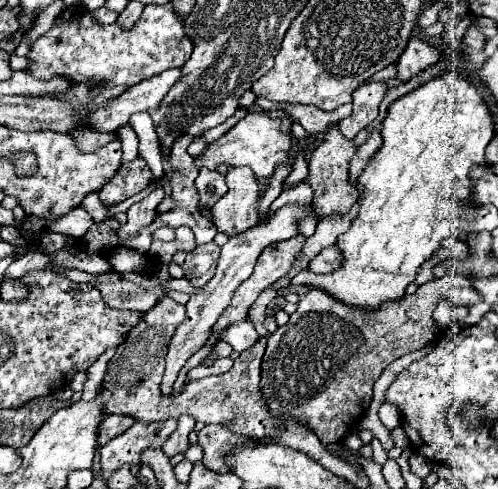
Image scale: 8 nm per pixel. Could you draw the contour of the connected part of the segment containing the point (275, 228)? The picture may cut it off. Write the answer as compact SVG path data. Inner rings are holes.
M289 204L289 206L283 206L279 208L267 224L259 224L257 228L251 228L247 232L243 232L241 236L233 236L229 238L229 242L221 248L221 256L217 260L217 270L215 270L215 276L201 288L201 292L193 294L189 298L189 302L185 304L187 312L185 312L185 320L177 326L171 342L169 342L169 348L167 348L167 356L165 356L165 374L163 374L163 384L161 384L161 390L163 394L171 394L173 390L173 382L177 380L177 374L179 370L183 368L183 364L187 362L189 356L193 356L199 348L203 348L209 340L209 334L211 334L211 328L215 326L217 318L221 316L223 308L229 306L231 298L233 298L233 292L235 288L247 278L251 276L253 268L255 268L255 262L259 258L259 254L263 252L265 246L273 244L273 242L279 242L279 240L287 240L291 236L297 236L297 226L301 222L301 218L305 216L305 208L301 206L295 206L295 204Z

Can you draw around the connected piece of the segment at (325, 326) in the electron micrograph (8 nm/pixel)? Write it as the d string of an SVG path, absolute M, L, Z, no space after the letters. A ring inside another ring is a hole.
M447 272L429 284L419 286L415 294L405 296L407 312L403 308L397 310L397 304L401 304L403 300L385 302L379 310L369 312L341 304L339 300L321 290L309 290L299 300L299 306L289 316L289 322L285 326L279 326L277 332L271 334L267 340L267 350L263 356L263 370L261 370L261 392L263 396L267 396L269 410L275 416L289 414L297 418L309 430L313 430L325 446L331 442L341 442L345 432L347 434L351 432L353 422L357 424L359 418L363 418L365 410L369 408L373 398L373 384L381 376L381 372L393 360L413 350L421 350L425 344L433 342L433 338L437 336L437 326L431 314L440 298L448 299L454 306L471 306L475 302L481 302L481 296L477 296L477 292L471 288L471 278L461 274L454 275L452 272Z

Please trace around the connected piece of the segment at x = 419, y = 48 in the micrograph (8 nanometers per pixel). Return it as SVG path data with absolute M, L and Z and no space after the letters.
M411 38L405 52L397 60L397 78L401 82L409 82L413 76L427 70L437 60L439 60L439 50L437 48L431 48L423 40Z

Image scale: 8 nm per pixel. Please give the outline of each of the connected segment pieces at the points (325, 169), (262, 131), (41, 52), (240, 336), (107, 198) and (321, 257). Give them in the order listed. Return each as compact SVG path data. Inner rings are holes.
M331 126L331 130L325 134L323 142L311 152L309 156L309 176L307 184L313 188L313 210L317 212L317 218L329 218L329 216L345 216L351 206L359 198L359 190L349 184L349 160L355 154L355 146L351 140L343 138L337 126Z
M247 114L241 118L231 130L227 130L219 140L211 142L207 150L195 158L195 166L201 168L211 168L217 170L217 166L229 166L229 168L239 168L239 166L249 166L257 178L269 178L275 168L283 162L287 162L287 152L291 148L291 136L279 132L279 120L269 118L267 114Z
M81 4L67 6L53 22L51 30L47 30L43 36L31 42L27 58L29 66L25 70L33 72L37 80L49 80L49 76L65 76L67 80L73 80L77 84L77 90L65 92L65 96L57 96L59 100L65 100L71 104L71 108L101 108L105 100L111 100L111 96L121 96L121 92L129 90L133 84L139 84L145 78L157 76L163 70L169 68L181 68L185 60L189 60L193 52L193 42L185 36L185 22L173 12L171 4L157 6L157 4L147 4L141 18L135 22L131 30L123 30L119 24L103 26L93 18L93 12L83 8Z
M243 320L243 322L223 330L223 334L225 334L223 336L225 342L229 342L235 352L245 352L257 342L257 332L249 320Z
M123 164L123 170L119 170L115 178L109 184L105 184L105 188L99 192L99 198L105 206L121 204L123 200L145 190L153 180L153 174L147 166L143 170L125 170L125 168L129 168L129 164Z
M329 246L329 248L323 248L315 258L311 258L309 262L309 270L315 272L315 274L325 274L325 272L333 272L339 264L341 264L341 252L337 252L339 248Z

